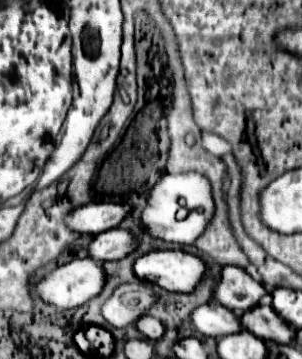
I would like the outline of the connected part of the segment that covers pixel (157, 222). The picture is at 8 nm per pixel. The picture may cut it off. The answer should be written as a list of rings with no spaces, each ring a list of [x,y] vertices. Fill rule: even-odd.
[[[200,173],[162,175],[162,179],[158,179],[158,183],[152,187],[148,205],[142,211],[142,221],[152,237],[158,237],[162,241],[180,243],[180,245],[192,245],[194,239],[198,239],[206,231],[212,217],[214,217],[212,187],[210,187],[210,181]],[[180,209],[186,209],[186,217],[182,219],[178,219]]]

